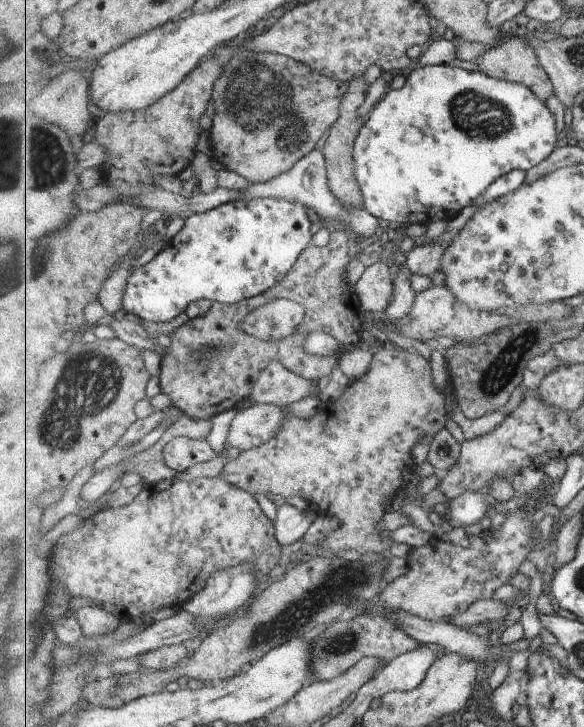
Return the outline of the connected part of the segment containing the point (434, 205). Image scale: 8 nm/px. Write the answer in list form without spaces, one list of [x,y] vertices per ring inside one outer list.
[[[430,65],[419,66],[412,70],[406,77],[406,83],[400,90],[390,90],[383,98],[378,101],[372,113],[367,116],[365,126],[361,128],[361,132],[354,145],[353,158],[355,161],[355,178],[361,186],[361,194],[363,194],[363,202],[365,209],[382,220],[390,223],[400,223],[403,225],[425,225],[437,220],[449,221],[455,218],[458,213],[466,206],[474,204],[475,200],[481,199],[481,194],[501,176],[509,174],[511,170],[519,169],[528,173],[533,168],[538,167],[545,160],[550,159],[551,154],[556,150],[557,140],[557,124],[555,124],[555,116],[553,112],[547,108],[546,102],[543,102],[535,92],[527,86],[507,80],[497,80],[497,78],[489,77],[483,72],[469,72],[465,68],[459,66],[446,65]]]

